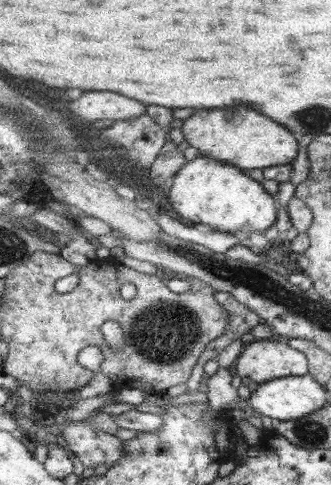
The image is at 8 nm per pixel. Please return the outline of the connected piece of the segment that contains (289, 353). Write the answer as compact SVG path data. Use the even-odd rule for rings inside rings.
M258 340L242 353L233 368L237 378L248 377L262 384L279 377L305 376L309 373L310 359L288 345L288 341Z

